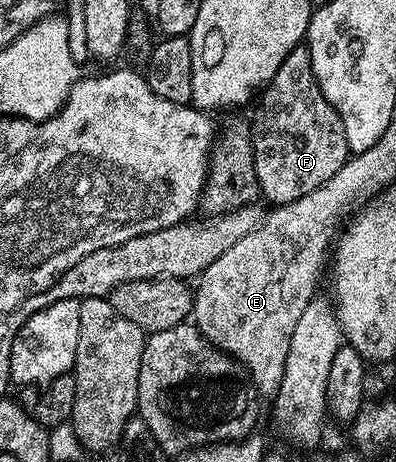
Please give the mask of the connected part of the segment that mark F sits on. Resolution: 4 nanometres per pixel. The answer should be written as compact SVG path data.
M300 44L290 51L285 61L279 66L277 73L260 95L261 101L256 109L250 138L252 141L252 156L254 157L255 176L258 177L261 196L268 199L273 206L289 204L306 193L320 188L326 181L334 177L351 151L346 142L346 131L337 110L330 105L322 95L321 86L314 77L313 66L310 65L310 55L307 46Z

